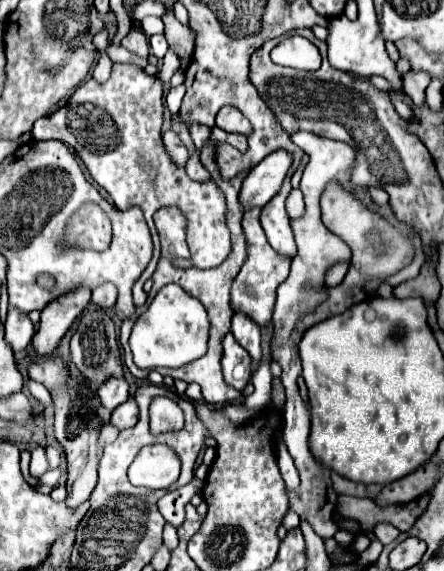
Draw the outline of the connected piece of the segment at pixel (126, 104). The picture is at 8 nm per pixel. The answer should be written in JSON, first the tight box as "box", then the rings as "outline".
{"box":[32,64,230,306],"outline":[[[114,64],[110,78],[104,84],[98,84],[96,80],[86,80],[82,82],[76,92],[70,96],[70,100],[66,102],[66,106],[58,108],[54,114],[40,118],[34,128],[32,128],[32,136],[36,140],[62,140],[64,144],[70,144],[76,154],[82,158],[82,162],[86,164],[90,176],[94,182],[98,182],[114,200],[116,208],[130,208],[130,206],[140,206],[146,222],[150,226],[152,238],[154,238],[154,256],[148,264],[148,268],[142,272],[142,276],[136,280],[134,284],[134,304],[142,306],[146,302],[146,292],[142,290],[144,282],[152,276],[156,262],[158,262],[158,234],[152,222],[152,214],[158,208],[164,206],[178,206],[186,216],[188,216],[188,244],[190,244],[190,266],[196,268],[214,268],[218,266],[228,254],[230,254],[230,232],[226,230],[226,200],[222,198],[222,192],[218,190],[218,186],[214,186],[212,180],[208,182],[194,182],[188,178],[188,174],[184,170],[178,170],[162,144],[162,84],[158,84],[156,76],[148,76],[146,72],[142,72],[136,66],[126,66],[126,64]]]}

